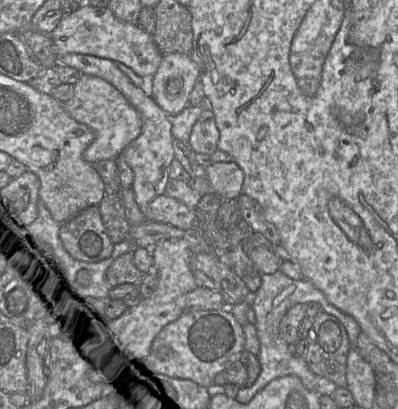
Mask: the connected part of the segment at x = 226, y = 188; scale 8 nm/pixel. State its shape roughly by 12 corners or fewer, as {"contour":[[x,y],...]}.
{"contour":[[237,163],[206,168],[213,191],[225,199],[242,194],[244,172]]}

